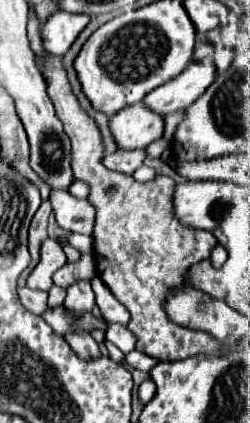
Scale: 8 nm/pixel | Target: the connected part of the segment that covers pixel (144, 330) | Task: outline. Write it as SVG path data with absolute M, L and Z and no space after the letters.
M47 56L47 60L37 60L39 68L43 70L43 76L47 80L47 92L55 104L57 116L65 126L65 134L71 140L71 168L73 168L73 178L89 184L89 196L87 200L91 206L95 206L95 228L93 228L93 252L95 252L95 264L97 264L97 274L99 278L109 286L109 290L119 298L119 302L125 304L125 308L131 312L131 322L129 330L137 336L137 350L153 356L161 362L175 362L175 360L185 360L195 354L221 354L223 348L219 342L211 338L211 334L203 330L191 330L185 326L175 324L167 312L165 312L165 298L171 294L171 290L183 290L191 288L189 284L189 272L191 268L207 260L211 256L211 250L215 248L217 240L211 232L205 230L193 230L185 228L179 224L179 220L173 216L173 206L171 206L171 190L175 188L175 182L167 176L157 176L151 182L139 184L131 176L125 176L121 172L111 172L101 164L103 158L103 144L101 144L101 134L97 124L81 110L77 98L71 92L71 86L67 82L67 74L61 68L61 58L57 56Z

